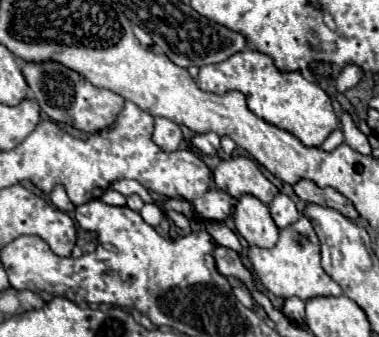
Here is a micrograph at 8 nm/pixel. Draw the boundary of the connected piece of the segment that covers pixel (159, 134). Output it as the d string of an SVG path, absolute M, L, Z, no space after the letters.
M156 118L152 140L165 152L173 152L179 148L183 140L182 130L176 122L172 122L168 118Z

